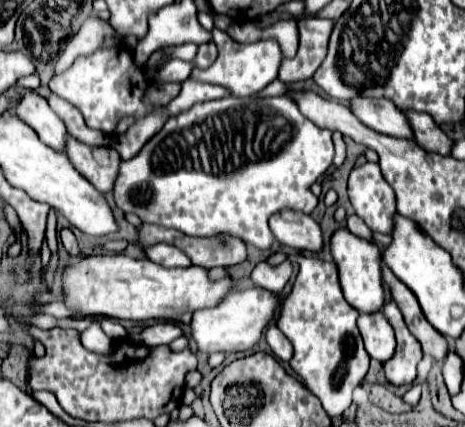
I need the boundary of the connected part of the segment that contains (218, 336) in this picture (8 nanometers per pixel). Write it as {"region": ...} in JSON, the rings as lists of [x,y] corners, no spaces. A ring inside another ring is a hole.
{"region":[[[263,287],[235,291],[235,293],[227,295],[227,299],[223,299],[223,303],[217,303],[215,307],[199,309],[193,313],[191,339],[197,343],[197,347],[201,351],[207,351],[207,353],[247,351],[261,339],[261,333],[273,319],[275,309],[279,307],[279,301],[281,301],[279,293],[271,293]]]}

